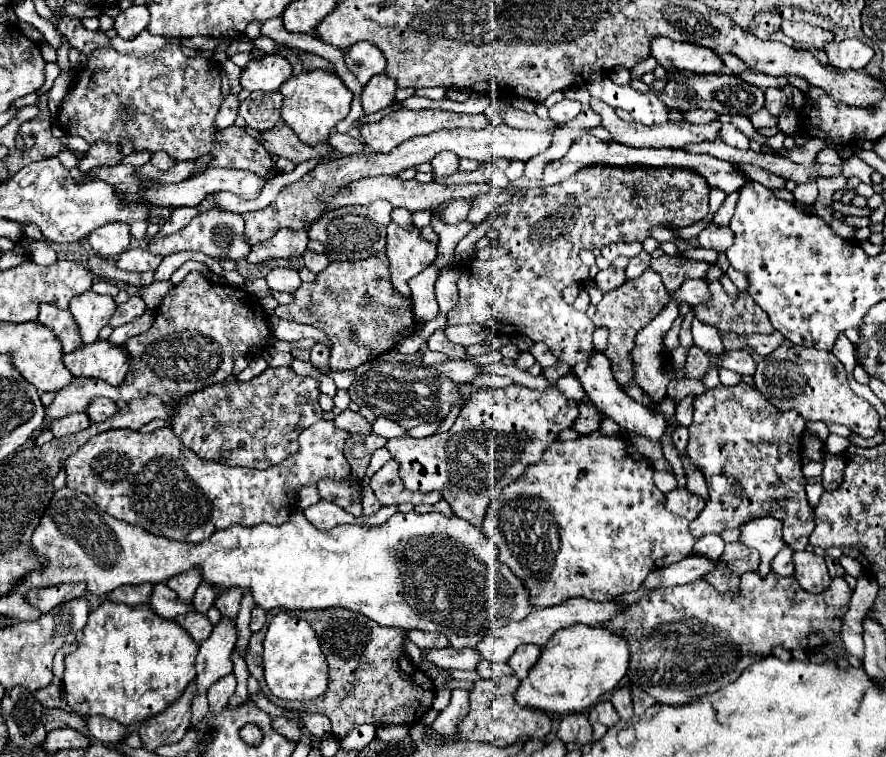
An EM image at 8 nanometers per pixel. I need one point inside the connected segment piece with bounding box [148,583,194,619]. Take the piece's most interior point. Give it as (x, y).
(165, 602)

